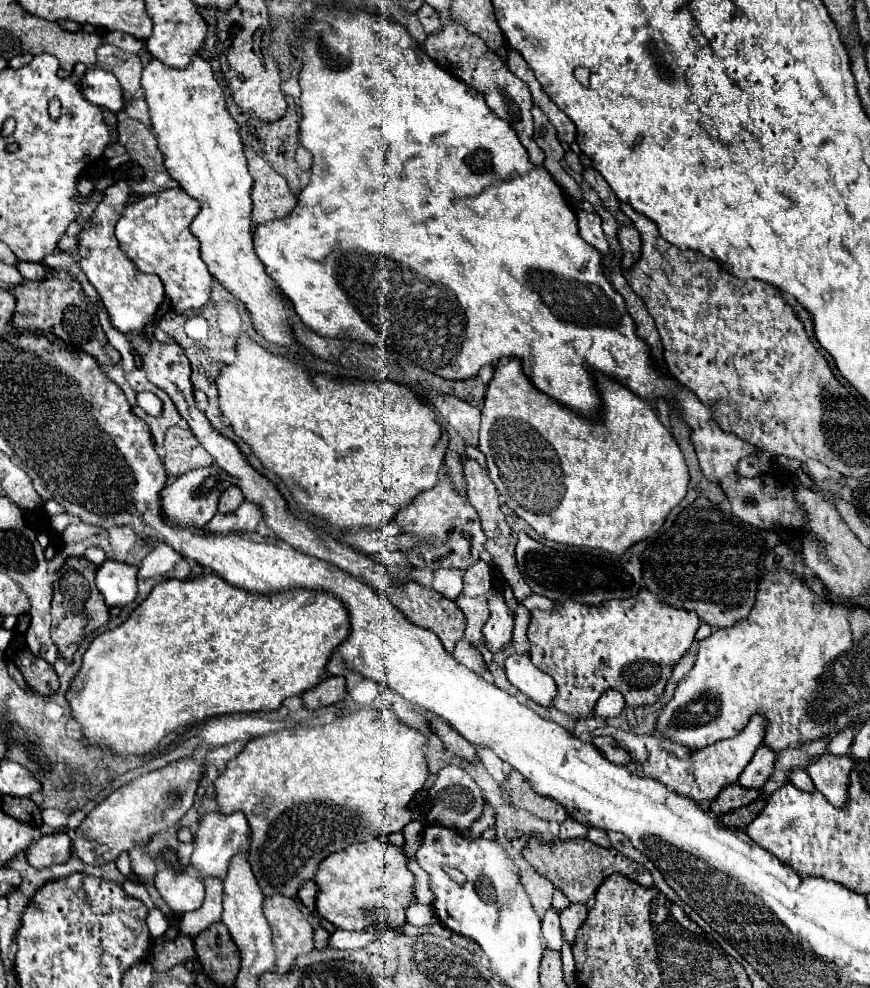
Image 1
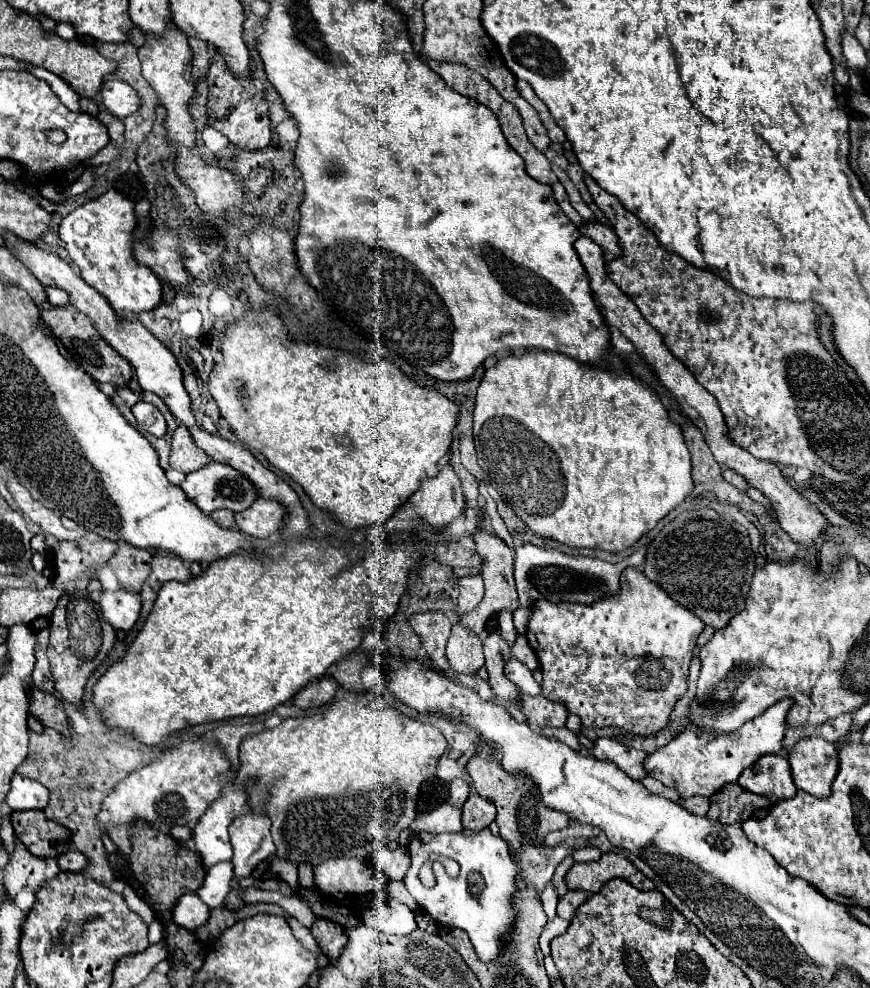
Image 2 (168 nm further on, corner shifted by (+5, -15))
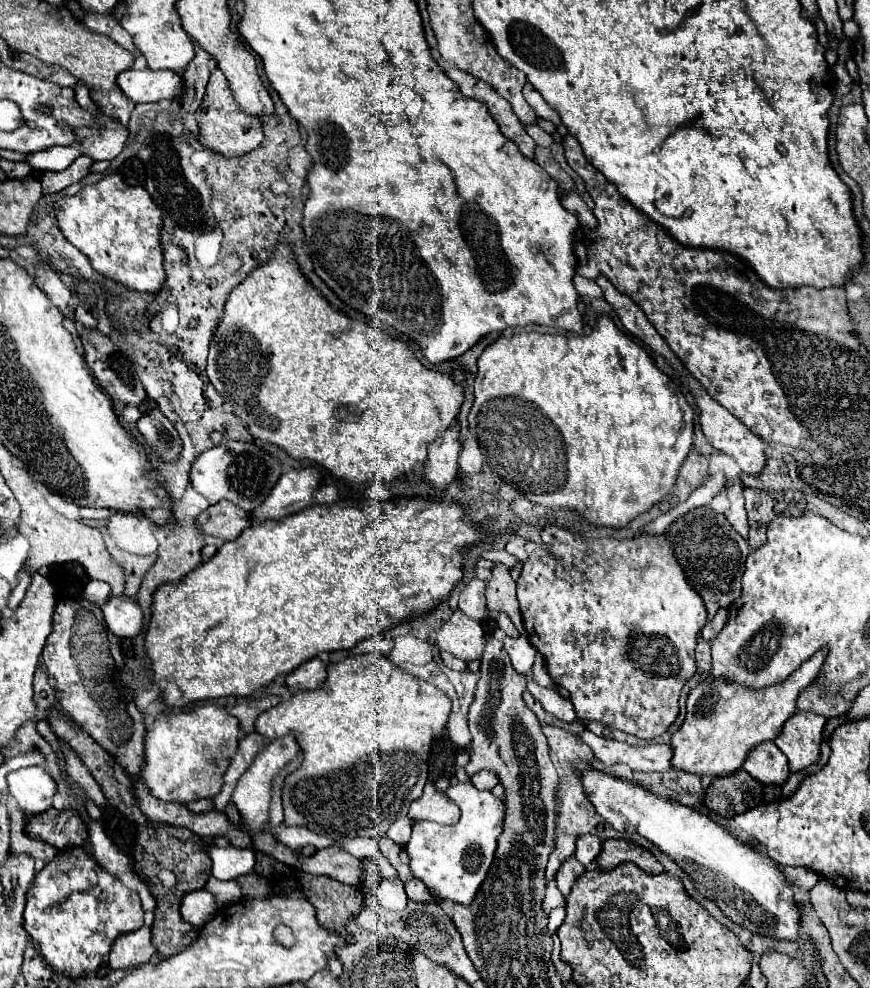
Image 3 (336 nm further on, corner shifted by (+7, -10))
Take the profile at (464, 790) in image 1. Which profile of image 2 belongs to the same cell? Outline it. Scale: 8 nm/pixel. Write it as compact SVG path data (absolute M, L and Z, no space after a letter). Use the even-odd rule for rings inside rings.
M454 779L452 783L450 783L450 803L452 805L456 805L456 807L462 807L464 805L464 801L468 799L468 795L470 795L470 785L464 781L464 779Z

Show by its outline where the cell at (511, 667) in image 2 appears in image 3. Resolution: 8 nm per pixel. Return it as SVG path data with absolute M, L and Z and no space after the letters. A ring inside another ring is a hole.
M520 636L520 638L506 638L504 640L504 648L506 648L506 652L512 658L514 670L524 674L524 676L528 676L530 670L532 670L532 664L534 664L534 656L536 656L536 650L528 642L528 638L524 638L524 636Z

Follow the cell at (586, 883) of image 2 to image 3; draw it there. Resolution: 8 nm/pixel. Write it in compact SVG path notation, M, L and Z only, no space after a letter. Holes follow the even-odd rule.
M606 840L602 844L602 852L596 858L598 868L612 870L624 862L634 862L646 874L662 874L664 872L660 862L656 862L656 858L650 852L646 852L644 848L640 848L628 840Z

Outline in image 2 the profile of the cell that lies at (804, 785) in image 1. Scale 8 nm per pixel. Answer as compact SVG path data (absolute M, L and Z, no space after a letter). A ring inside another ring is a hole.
M762 755L740 775L738 783L770 801L782 801L796 795L790 763L782 755Z

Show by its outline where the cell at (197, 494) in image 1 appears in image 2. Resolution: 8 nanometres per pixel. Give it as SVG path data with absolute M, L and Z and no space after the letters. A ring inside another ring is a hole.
M210 461L208 465L204 465L204 467L188 473L180 487L184 489L186 497L190 501L194 501L208 515L212 511L220 509L222 505L230 505L230 511L238 513L238 511L248 509L258 499L258 489L256 489L256 485L246 475L242 475L234 467L230 467L226 463L218 463L218 461Z

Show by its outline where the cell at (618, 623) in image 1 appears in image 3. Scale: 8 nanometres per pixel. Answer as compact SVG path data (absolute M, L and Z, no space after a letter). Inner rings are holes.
M546 526L542 530L542 544L536 546L526 560L522 574L518 578L518 602L520 612L524 618L524 628L528 632L530 644L544 656L546 668L554 684L570 692L572 704L576 708L576 714L580 720L590 722L596 720L600 724L606 724L610 728L622 730L626 734L634 734L642 740L652 740L662 736L668 726L678 716L678 698L684 684L694 676L696 664L694 664L694 648L700 628L706 624L706 608L702 604L702 598L690 588L690 584L684 578L684 572L680 564L672 558L670 544L664 536L640 536L636 534L630 540L612 540L612 538L598 538L598 540L586 540L580 536L570 534L568 530L562 530L558 526Z

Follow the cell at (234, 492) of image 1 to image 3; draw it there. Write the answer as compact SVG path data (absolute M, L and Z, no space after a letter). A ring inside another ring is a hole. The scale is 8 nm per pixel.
M222 500L214 506L208 506L196 522L204 530L204 534L222 538L222 540L234 540L242 530L246 530L252 524L252 516L244 512L240 506Z

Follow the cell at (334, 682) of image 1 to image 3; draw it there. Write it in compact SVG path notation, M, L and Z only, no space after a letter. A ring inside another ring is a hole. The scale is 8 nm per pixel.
M320 658L308 660L286 676L286 686L292 690L312 690L326 680L326 664Z

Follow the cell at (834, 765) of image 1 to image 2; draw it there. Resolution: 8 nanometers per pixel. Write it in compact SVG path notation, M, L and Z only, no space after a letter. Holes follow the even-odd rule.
M820 735L800 739L788 753L794 785L812 795L828 797L832 779L836 777L836 747Z

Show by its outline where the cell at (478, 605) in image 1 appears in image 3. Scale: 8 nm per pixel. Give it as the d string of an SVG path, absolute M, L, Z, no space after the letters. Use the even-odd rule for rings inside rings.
M504 564L492 568L492 578L486 582L486 608L490 612L506 612L518 632L524 636L524 624L516 600L516 582L510 578L510 570Z

